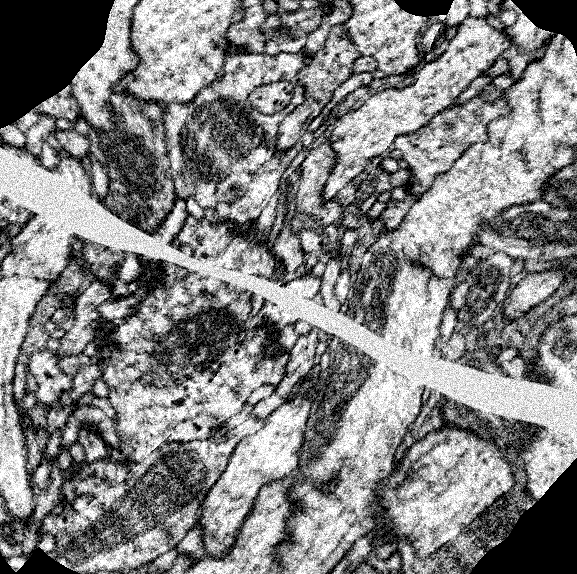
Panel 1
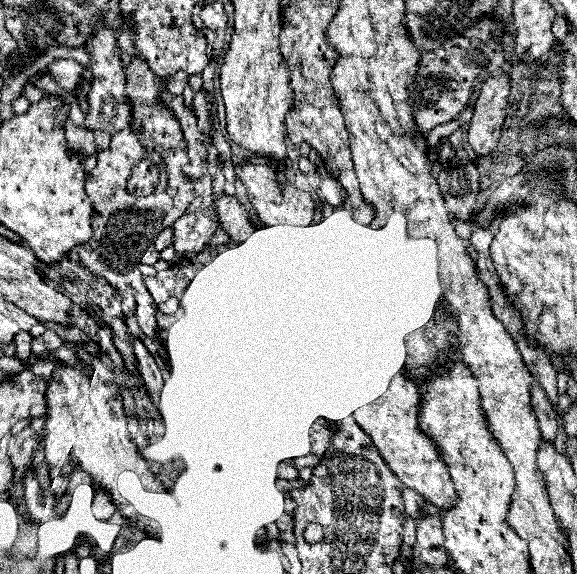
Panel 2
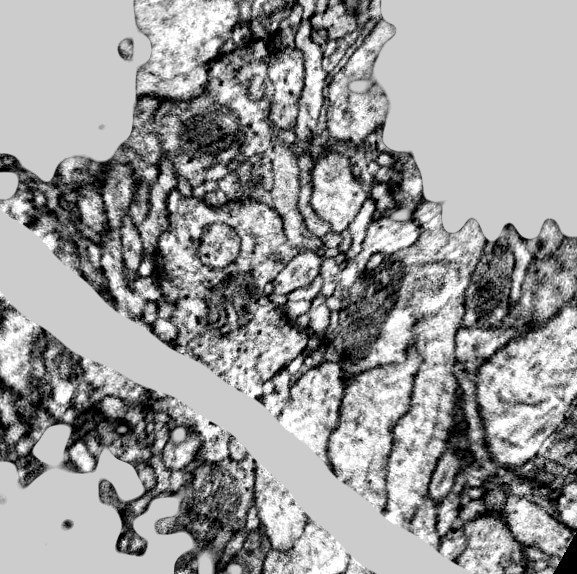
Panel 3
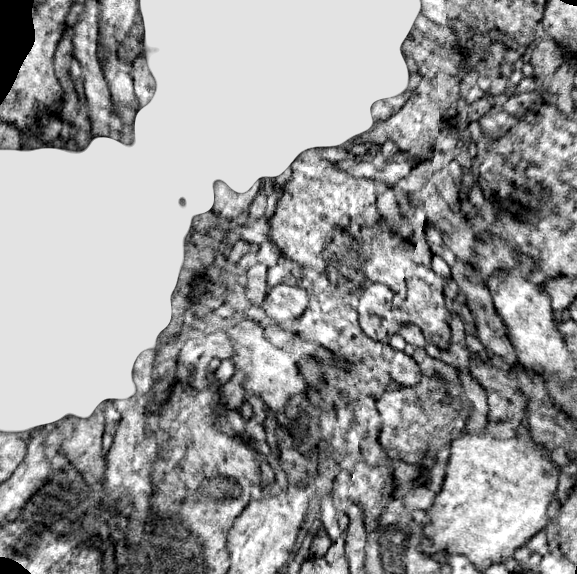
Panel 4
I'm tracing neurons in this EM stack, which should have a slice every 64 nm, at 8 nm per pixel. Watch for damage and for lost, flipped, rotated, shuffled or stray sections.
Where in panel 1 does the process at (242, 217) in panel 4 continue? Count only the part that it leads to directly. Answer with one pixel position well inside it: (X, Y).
(268, 454)

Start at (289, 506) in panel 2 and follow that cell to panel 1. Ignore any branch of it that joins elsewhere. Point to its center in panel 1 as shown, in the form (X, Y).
(93, 446)

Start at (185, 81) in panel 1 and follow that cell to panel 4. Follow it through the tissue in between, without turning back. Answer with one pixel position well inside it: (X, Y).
(497, 498)

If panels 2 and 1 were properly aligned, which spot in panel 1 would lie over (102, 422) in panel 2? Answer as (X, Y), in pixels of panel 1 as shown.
(28, 281)

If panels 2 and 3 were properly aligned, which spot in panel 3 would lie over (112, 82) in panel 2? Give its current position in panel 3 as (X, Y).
(274, 1)

